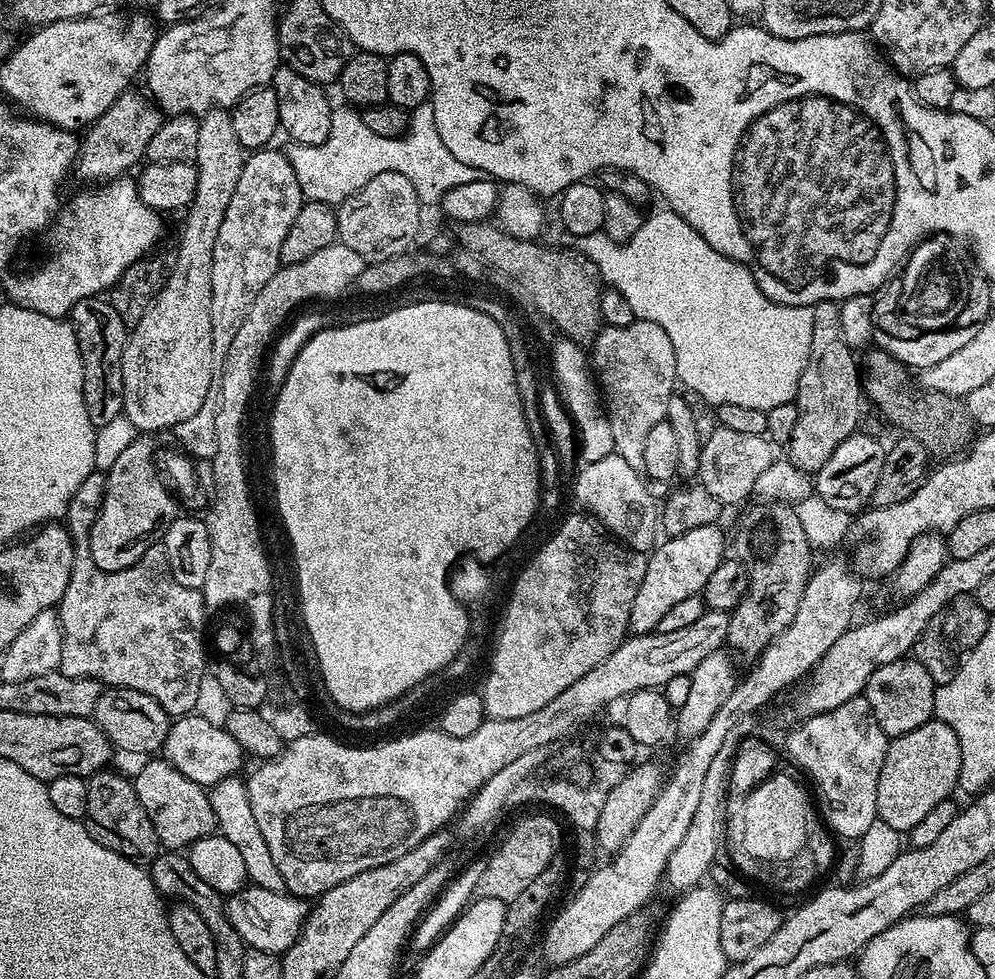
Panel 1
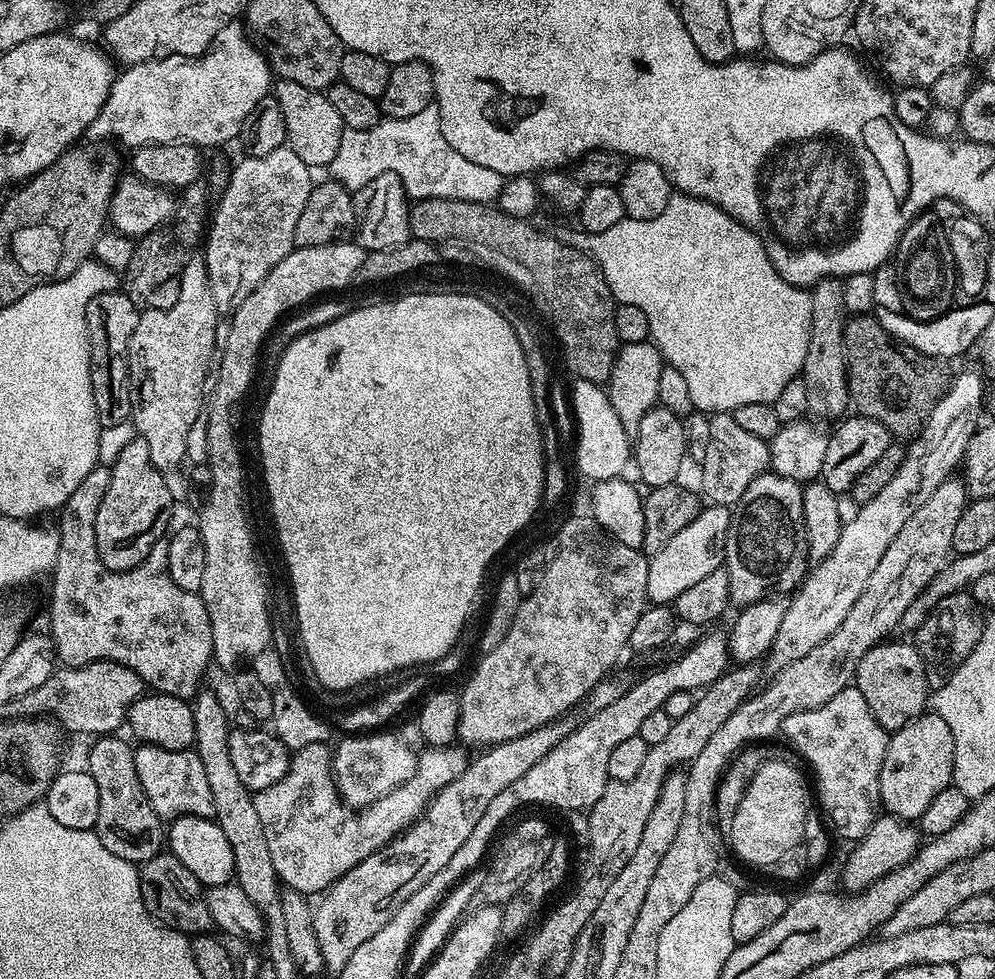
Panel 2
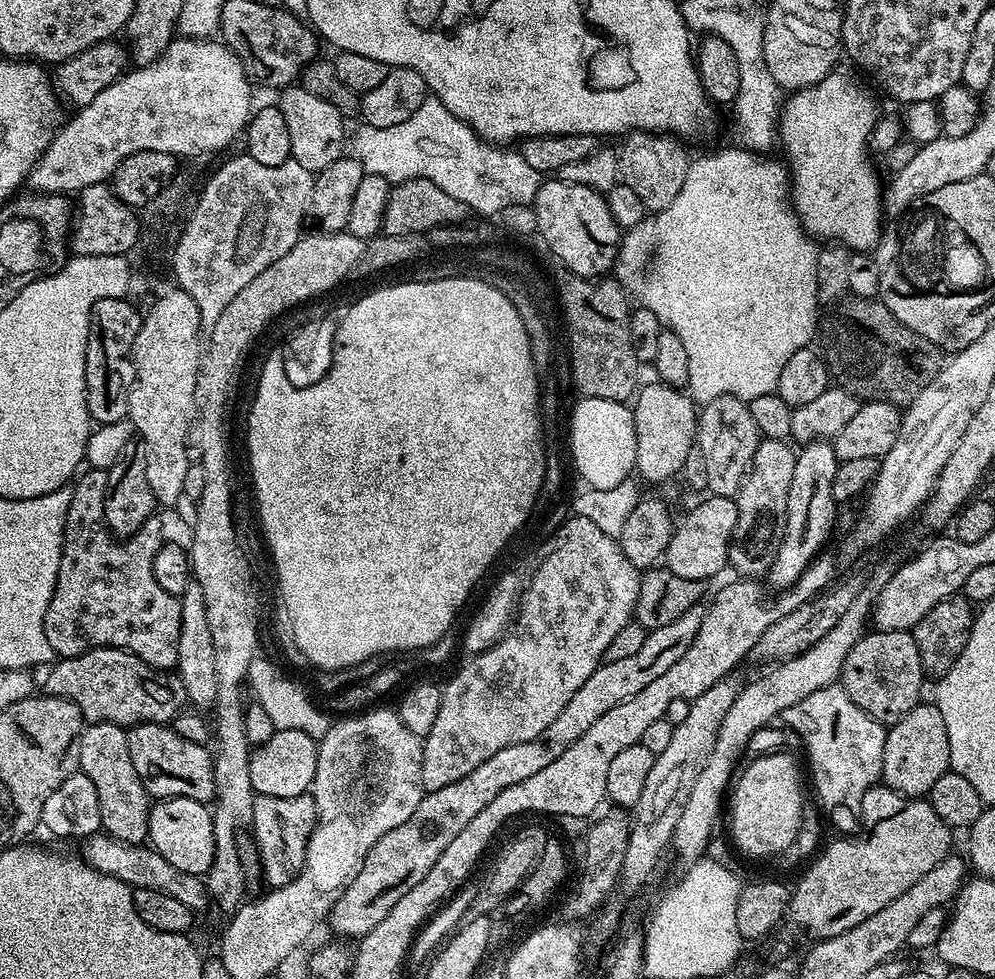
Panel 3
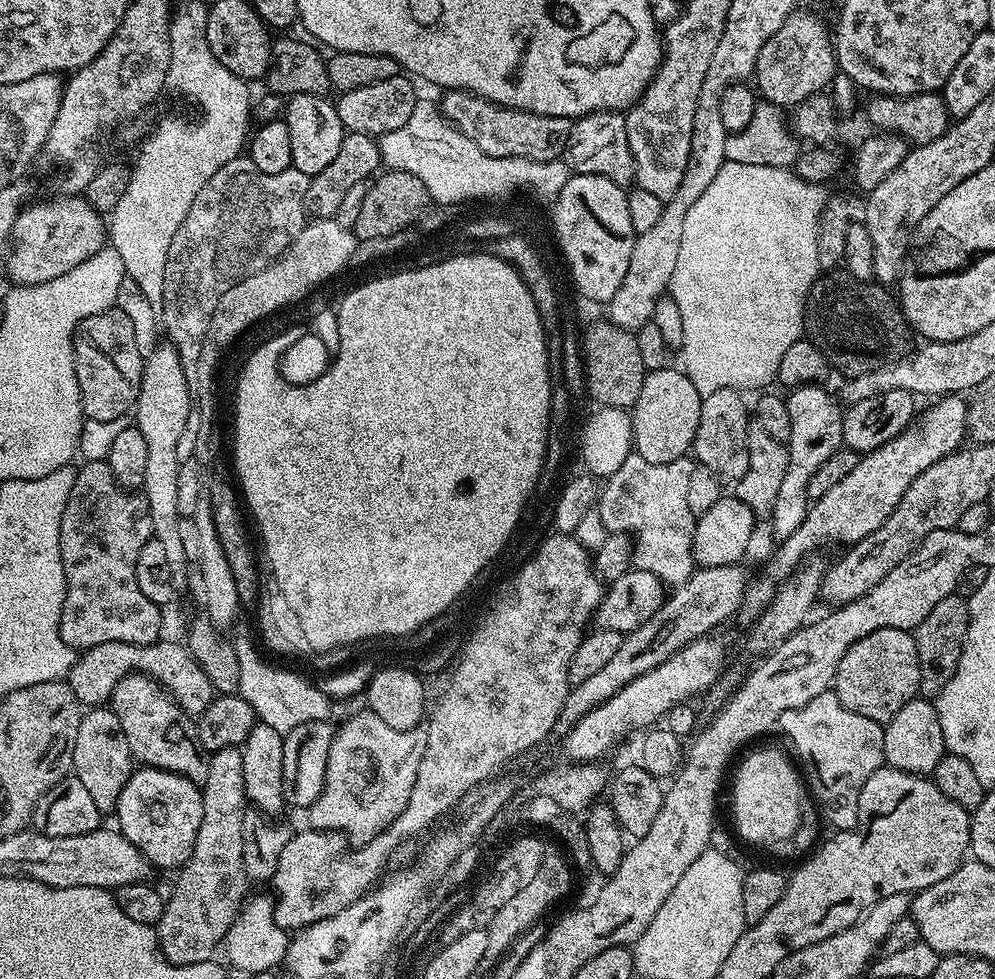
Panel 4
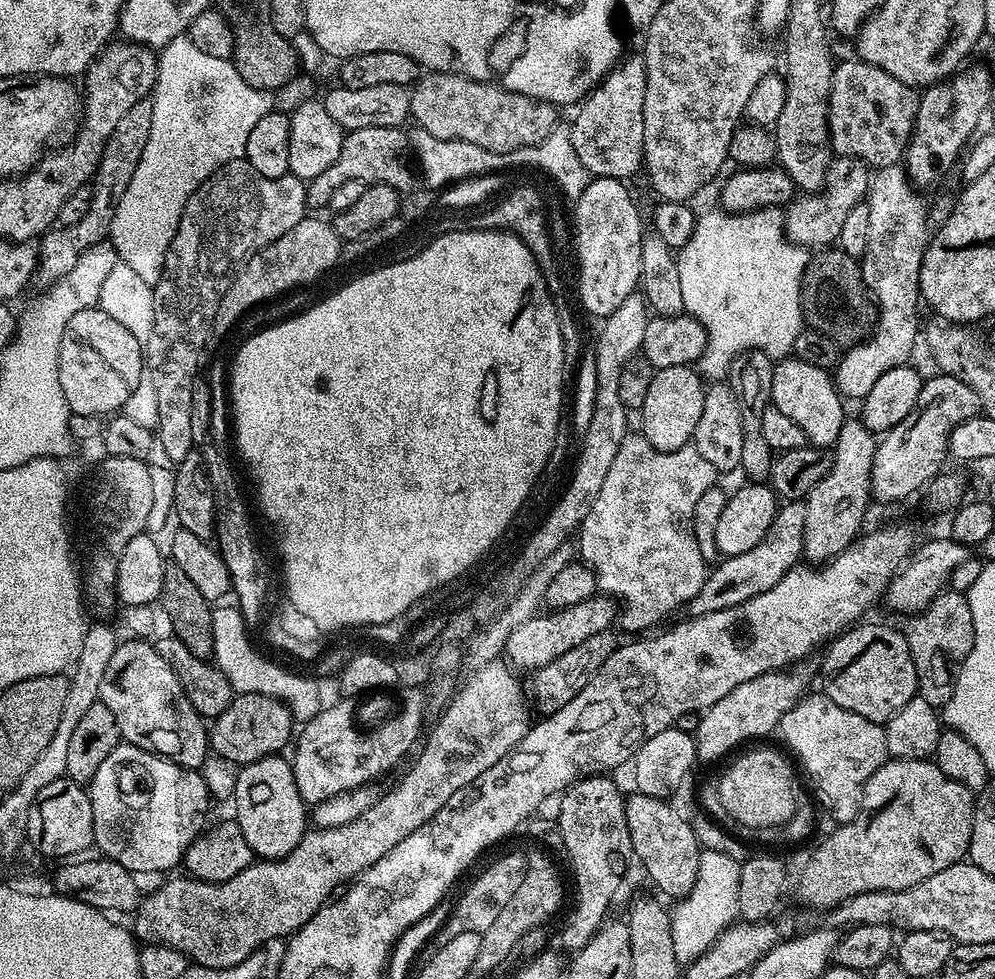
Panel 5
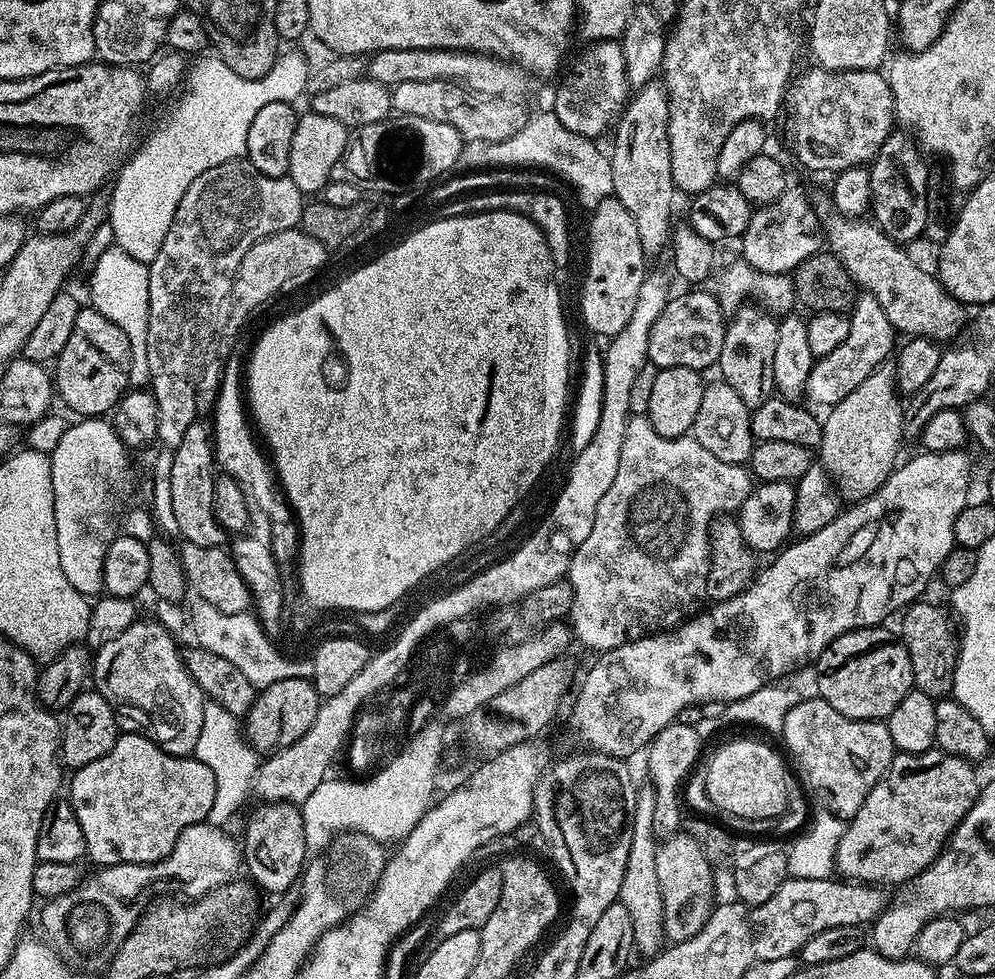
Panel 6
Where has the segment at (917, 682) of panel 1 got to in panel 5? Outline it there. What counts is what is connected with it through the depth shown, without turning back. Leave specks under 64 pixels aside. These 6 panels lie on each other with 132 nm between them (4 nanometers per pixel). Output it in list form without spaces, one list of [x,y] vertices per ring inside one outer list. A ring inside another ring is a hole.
[[[868,622],[857,623],[827,645],[828,653],[820,664],[820,680],[824,683],[822,692],[838,702],[838,706],[883,725],[918,694],[914,658],[910,658],[908,640],[899,627],[864,623]]]

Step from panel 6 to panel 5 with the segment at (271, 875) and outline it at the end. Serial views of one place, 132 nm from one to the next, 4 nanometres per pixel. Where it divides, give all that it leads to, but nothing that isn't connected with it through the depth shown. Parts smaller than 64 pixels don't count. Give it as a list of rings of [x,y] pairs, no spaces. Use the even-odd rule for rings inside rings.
[[[277,754],[243,765],[237,771],[236,789],[231,795],[236,800],[234,823],[242,830],[242,838],[246,838],[253,857],[262,860],[281,860],[290,854],[310,824],[310,812],[299,794],[295,772],[284,758]]]

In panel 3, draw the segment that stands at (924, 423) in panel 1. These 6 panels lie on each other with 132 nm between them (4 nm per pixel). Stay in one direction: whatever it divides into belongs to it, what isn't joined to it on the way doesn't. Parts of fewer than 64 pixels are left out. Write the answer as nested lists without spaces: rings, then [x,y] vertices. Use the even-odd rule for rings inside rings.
[[[849,294],[831,305],[829,312],[832,313],[818,324],[818,344],[820,340],[819,347],[828,366],[828,375],[861,402],[887,400],[897,406],[910,405],[939,374],[941,349],[914,334],[914,330],[902,326],[902,322],[886,310],[879,298]]]

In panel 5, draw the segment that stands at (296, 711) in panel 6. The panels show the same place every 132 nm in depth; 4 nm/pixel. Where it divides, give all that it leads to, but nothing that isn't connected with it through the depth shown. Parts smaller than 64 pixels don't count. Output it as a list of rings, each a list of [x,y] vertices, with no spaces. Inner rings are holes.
[[[241,692],[233,695],[230,706],[211,721],[208,743],[211,751],[233,766],[243,766],[283,753],[294,736],[292,711],[278,698],[266,694]],[[289,739],[289,742],[288,742]]]

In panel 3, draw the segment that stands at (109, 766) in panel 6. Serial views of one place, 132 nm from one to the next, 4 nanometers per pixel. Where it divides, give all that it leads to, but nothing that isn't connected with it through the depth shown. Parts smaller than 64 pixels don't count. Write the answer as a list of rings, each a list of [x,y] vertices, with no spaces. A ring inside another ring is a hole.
[[[194,798],[156,800],[148,809],[147,843],[155,848],[174,870],[207,877],[214,862],[214,822],[212,808]]]

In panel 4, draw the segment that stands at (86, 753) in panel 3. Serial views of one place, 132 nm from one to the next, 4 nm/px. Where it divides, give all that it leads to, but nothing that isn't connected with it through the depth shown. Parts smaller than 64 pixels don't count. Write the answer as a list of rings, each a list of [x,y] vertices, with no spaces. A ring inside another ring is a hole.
[[[108,706],[89,707],[80,717],[78,738],[74,738],[72,772],[78,782],[86,786],[90,799],[101,814],[115,813],[122,786],[126,786],[133,771],[132,751],[126,742],[126,734],[122,734],[122,722],[118,722],[118,714],[114,714]]]

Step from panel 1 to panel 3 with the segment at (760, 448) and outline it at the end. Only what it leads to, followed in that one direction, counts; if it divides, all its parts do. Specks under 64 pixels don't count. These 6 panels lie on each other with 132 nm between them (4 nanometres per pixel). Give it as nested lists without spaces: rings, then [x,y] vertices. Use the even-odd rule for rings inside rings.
[[[723,396],[714,398],[699,409],[696,421],[696,447],[700,449],[702,459],[706,461],[707,491],[711,495],[735,497],[740,484],[748,475],[754,450],[758,450],[761,439],[746,400],[739,400],[737,396]]]

